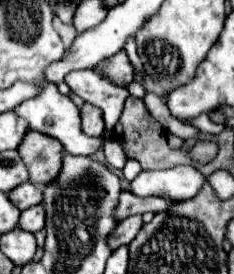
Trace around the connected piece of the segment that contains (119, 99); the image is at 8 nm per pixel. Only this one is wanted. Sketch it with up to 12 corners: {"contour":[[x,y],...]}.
{"contour":[[95,70],[69,72],[65,84],[103,112],[105,136],[115,128],[127,88]]}

